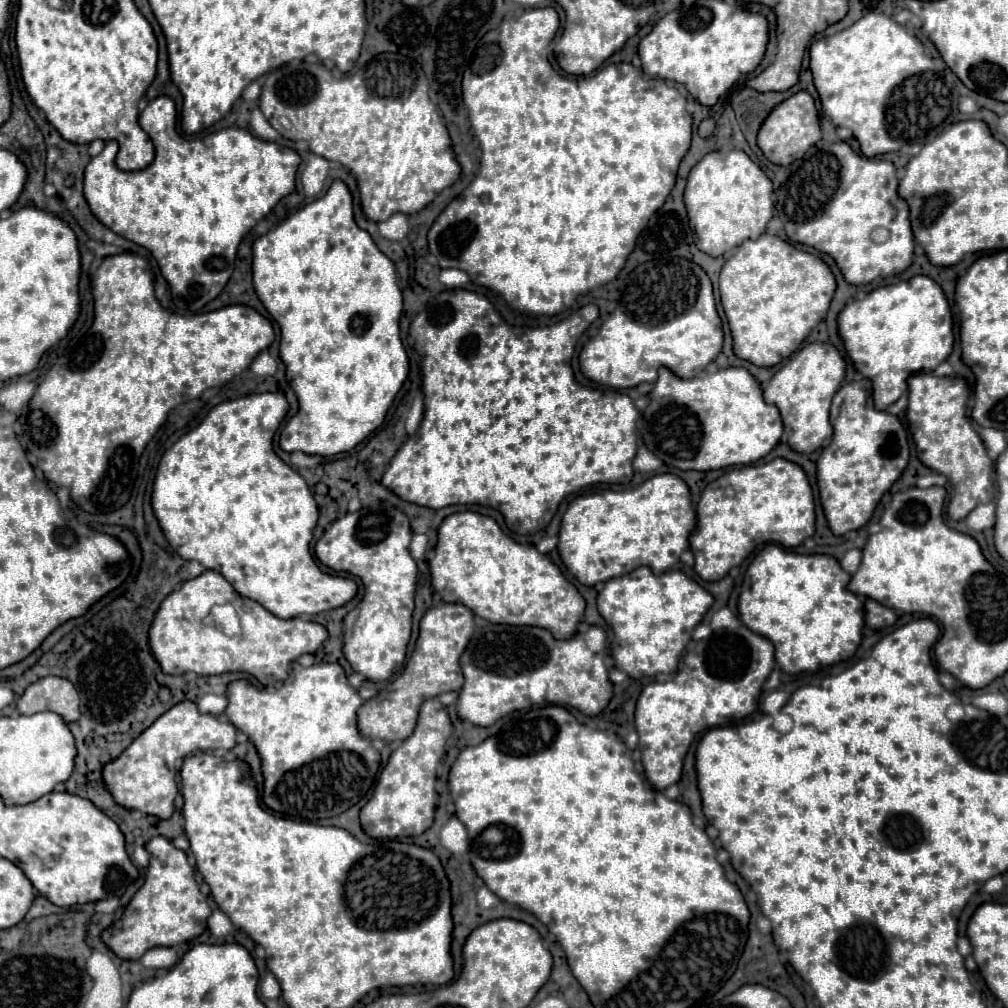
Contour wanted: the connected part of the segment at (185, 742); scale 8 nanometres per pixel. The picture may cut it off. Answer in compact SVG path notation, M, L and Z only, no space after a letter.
M182 701L164 715L160 715L130 747L102 769L102 781L114 801L126 809L136 809L158 819L168 819L174 813L176 783L174 775L180 761L192 751L232 749L236 745L236 727L218 715L198 713L192 701Z

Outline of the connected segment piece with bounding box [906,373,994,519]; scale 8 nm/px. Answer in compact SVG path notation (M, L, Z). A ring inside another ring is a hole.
M916 373L908 379L908 409L906 423L916 443L918 459L952 479L952 499L948 503L950 519L964 519L976 505L990 503L994 487L990 481L992 461L978 433L966 419L968 387L962 379L936 377L932 373Z

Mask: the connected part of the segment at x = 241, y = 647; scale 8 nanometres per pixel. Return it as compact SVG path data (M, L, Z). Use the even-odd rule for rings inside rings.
M204 571L202 575L188 579L180 589L172 591L160 603L148 629L148 645L162 673L182 675L192 671L196 675L220 675L240 671L254 675L264 687L284 681L288 677L290 663L304 653L314 653L322 647L326 637L326 629L314 621L280 619L272 615L260 603L236 593L234 587L216 571ZM222 603L234 603L242 623L240 637L226 637L218 629L202 623L210 607Z

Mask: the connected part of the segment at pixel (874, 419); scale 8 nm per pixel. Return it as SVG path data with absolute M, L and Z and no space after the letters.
M864 381L846 383L838 389L829 418L833 435L816 463L816 481L828 527L834 535L842 535L868 523L882 495L902 475L910 447L908 433L898 417L874 409L870 389Z

